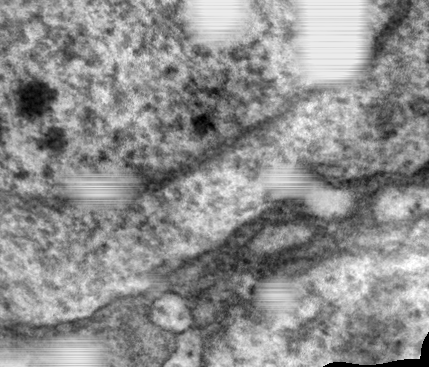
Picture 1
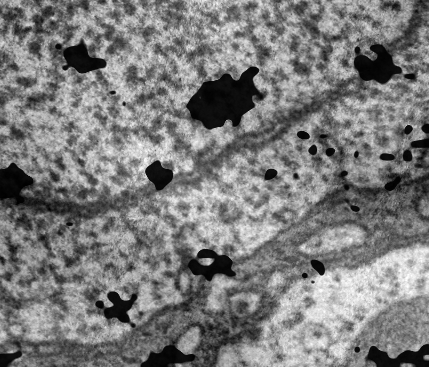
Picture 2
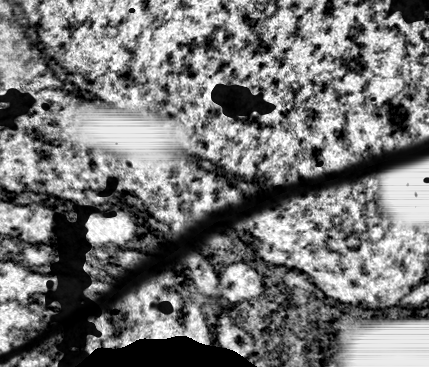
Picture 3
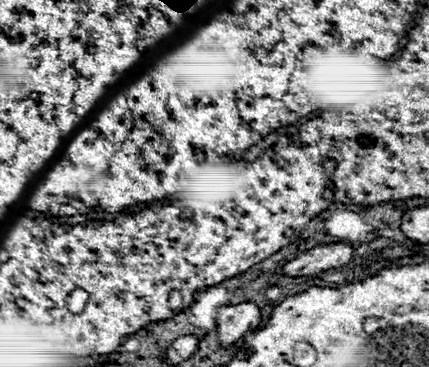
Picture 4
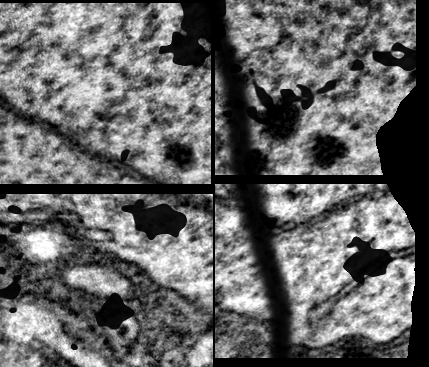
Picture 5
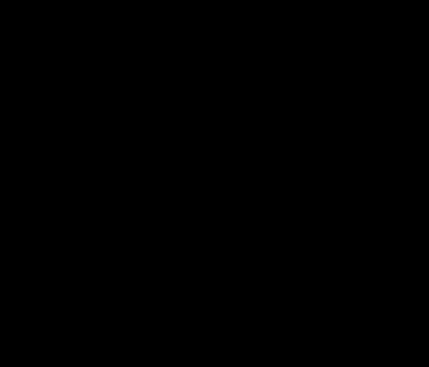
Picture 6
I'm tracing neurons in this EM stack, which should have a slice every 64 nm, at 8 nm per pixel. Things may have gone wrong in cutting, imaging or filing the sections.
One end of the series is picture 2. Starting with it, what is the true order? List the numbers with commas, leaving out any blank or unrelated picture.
2, 4, 3, 1, 5

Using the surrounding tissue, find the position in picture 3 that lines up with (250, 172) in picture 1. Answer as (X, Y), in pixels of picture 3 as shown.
(187, 206)

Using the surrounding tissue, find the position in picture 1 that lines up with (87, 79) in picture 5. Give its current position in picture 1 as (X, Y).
(285, 46)

